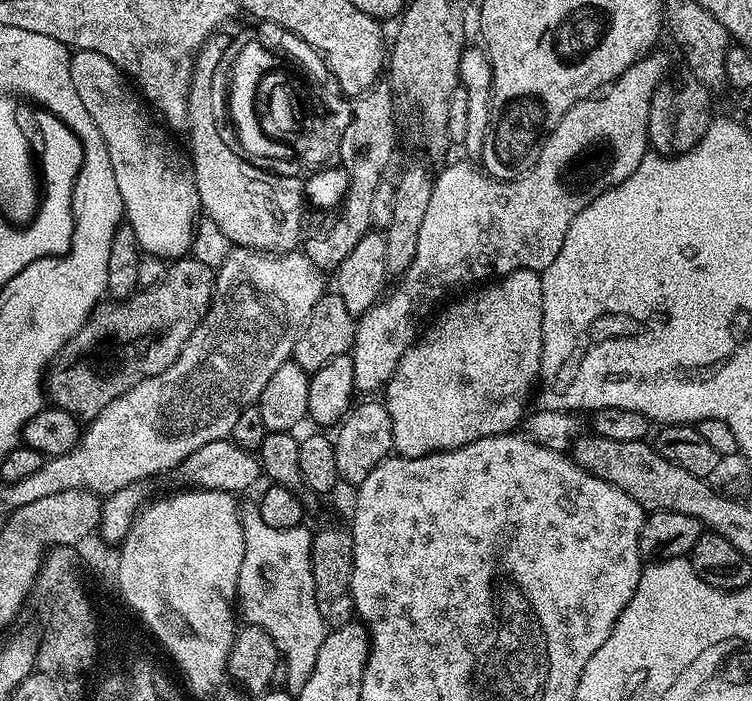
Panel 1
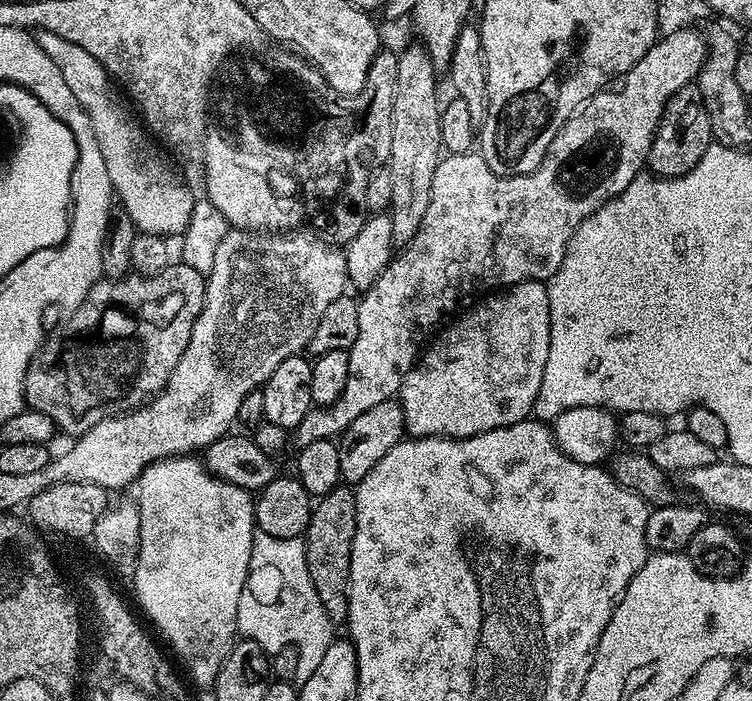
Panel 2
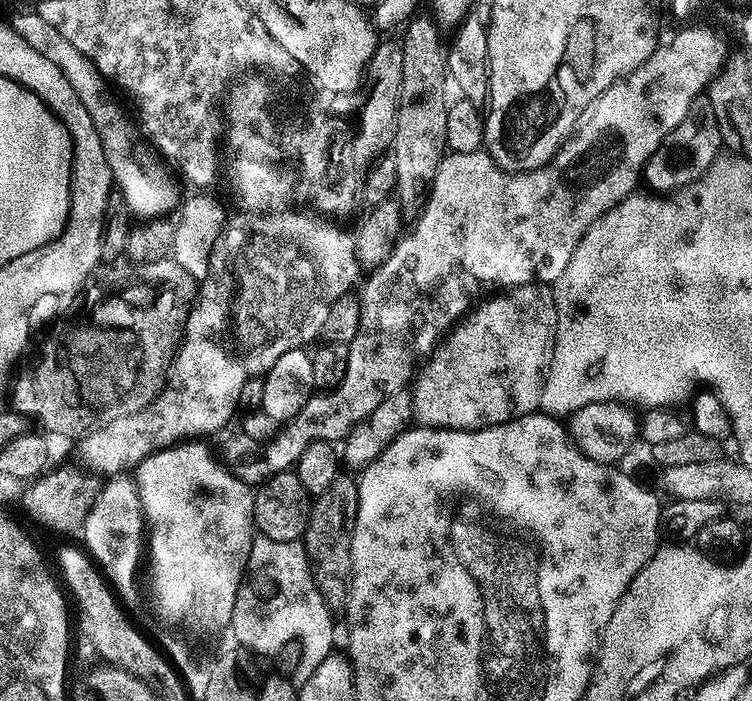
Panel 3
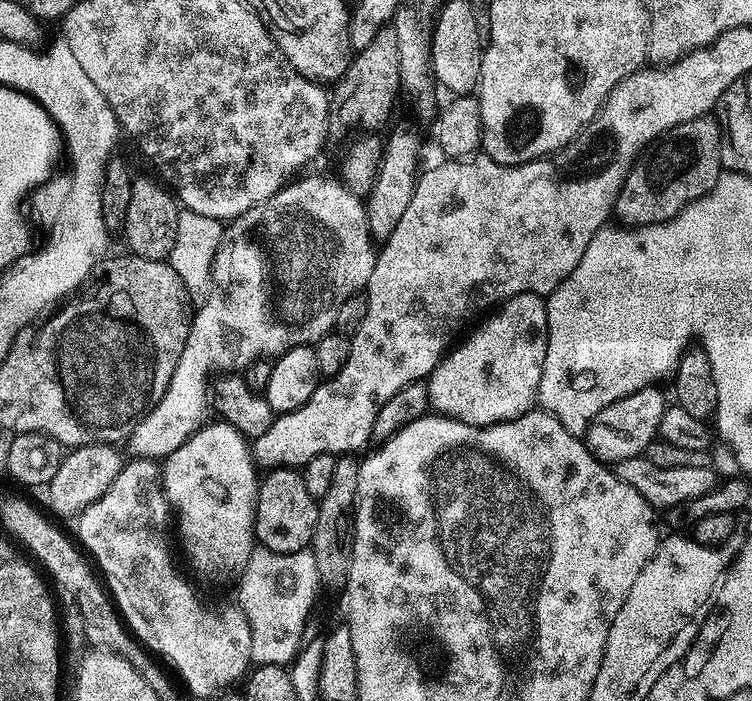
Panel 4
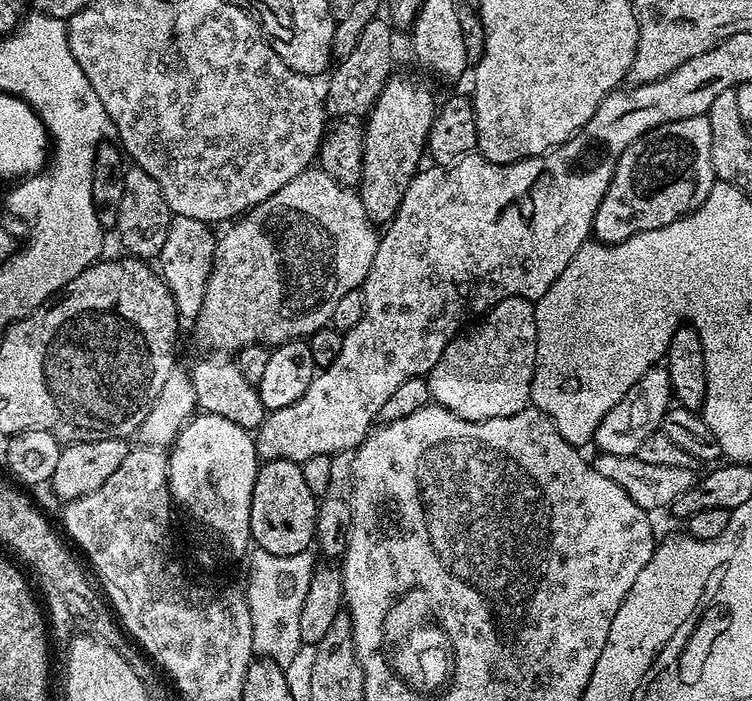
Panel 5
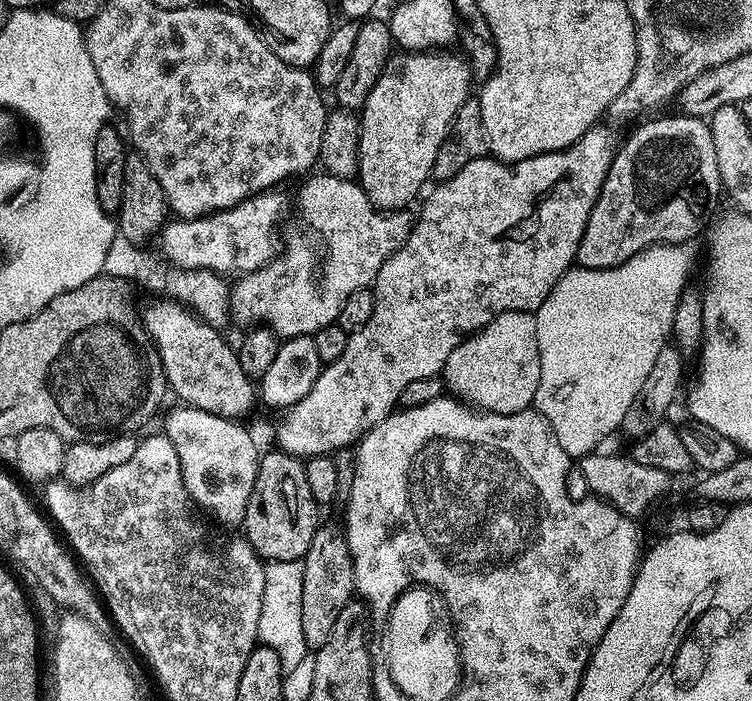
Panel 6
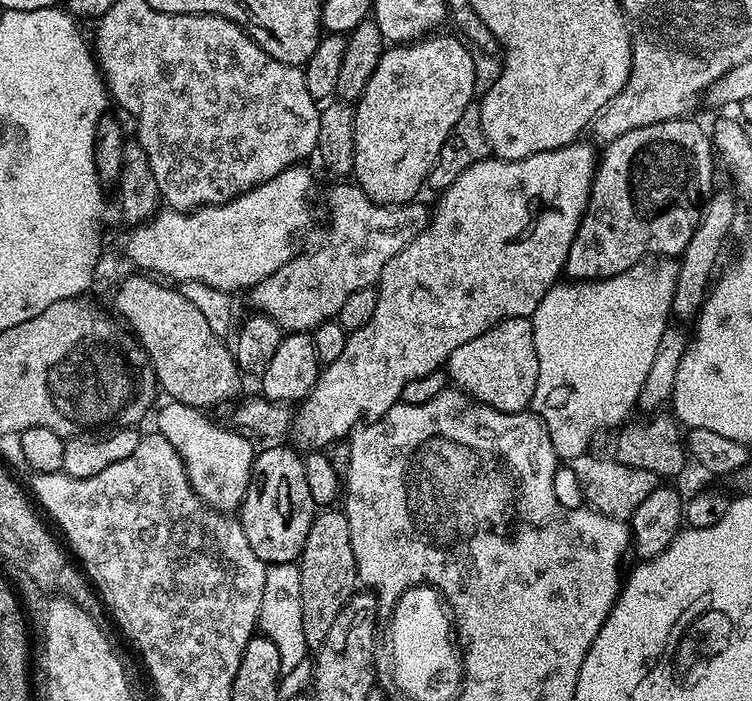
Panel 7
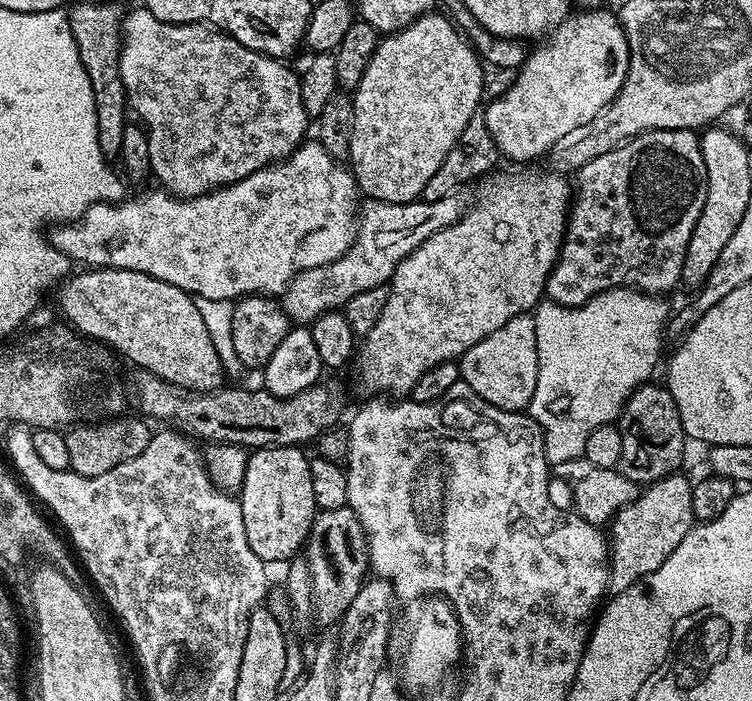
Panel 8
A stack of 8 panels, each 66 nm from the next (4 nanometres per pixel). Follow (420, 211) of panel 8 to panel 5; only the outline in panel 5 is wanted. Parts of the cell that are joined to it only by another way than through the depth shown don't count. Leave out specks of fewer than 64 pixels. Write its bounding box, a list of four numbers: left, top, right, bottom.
[195,166,378,354]

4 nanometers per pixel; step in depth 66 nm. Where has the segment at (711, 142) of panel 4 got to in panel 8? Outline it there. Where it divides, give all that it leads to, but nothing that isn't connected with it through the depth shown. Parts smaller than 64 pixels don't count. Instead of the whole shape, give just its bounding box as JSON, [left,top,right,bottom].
[546,128,706,308]

